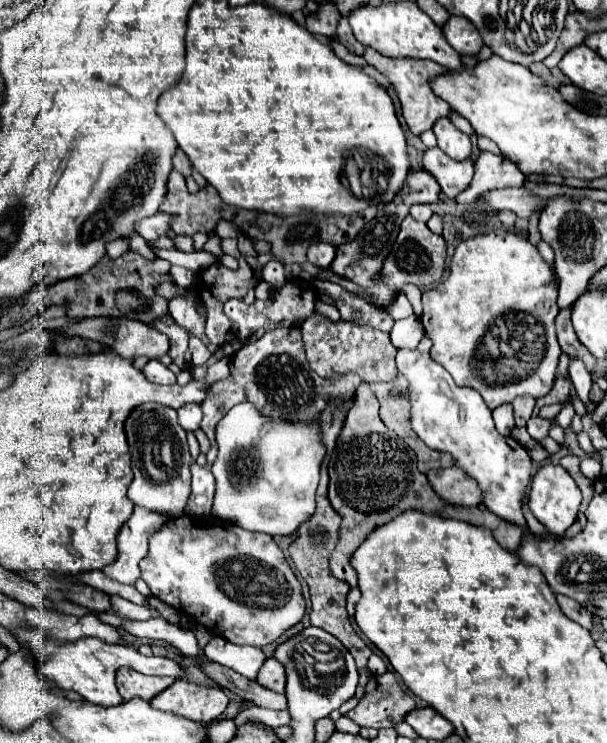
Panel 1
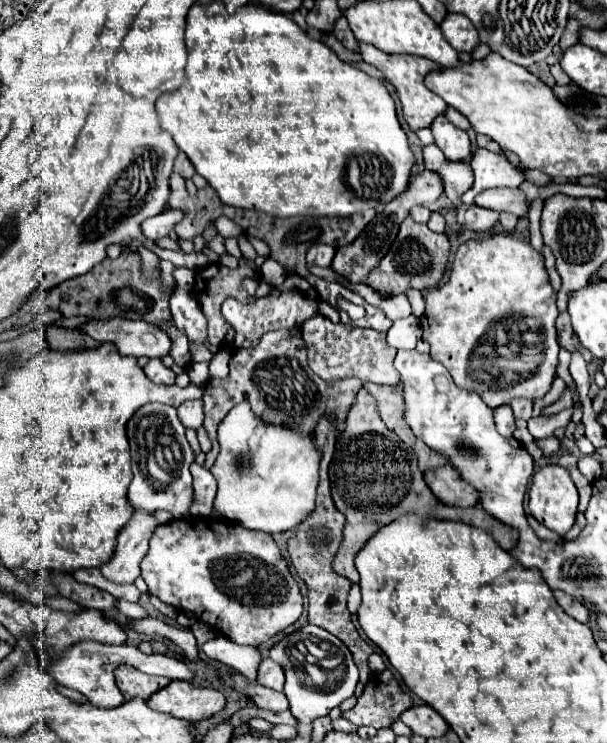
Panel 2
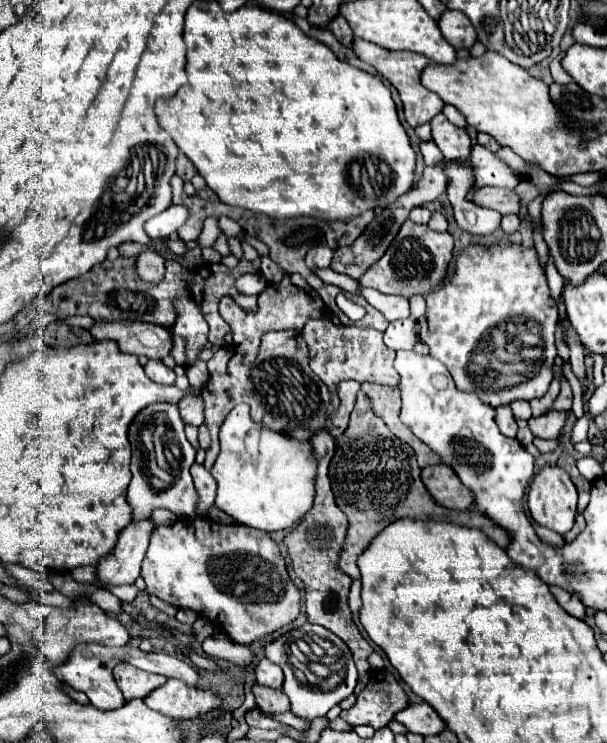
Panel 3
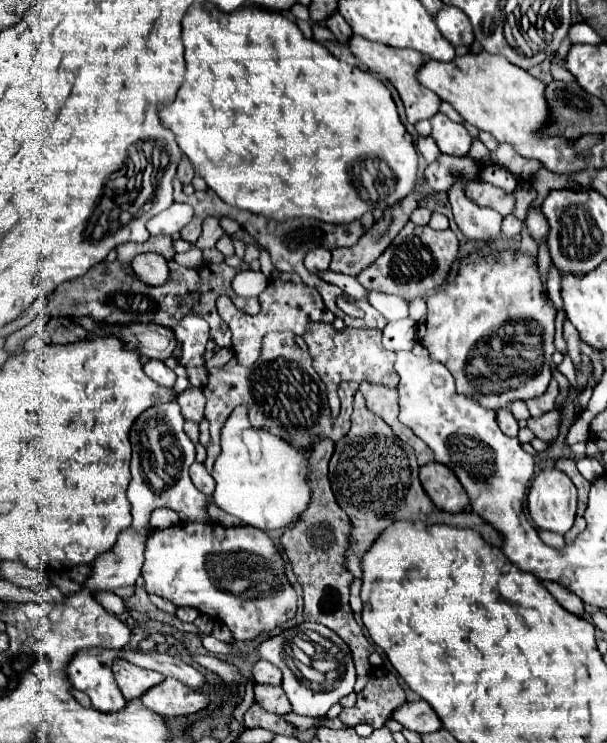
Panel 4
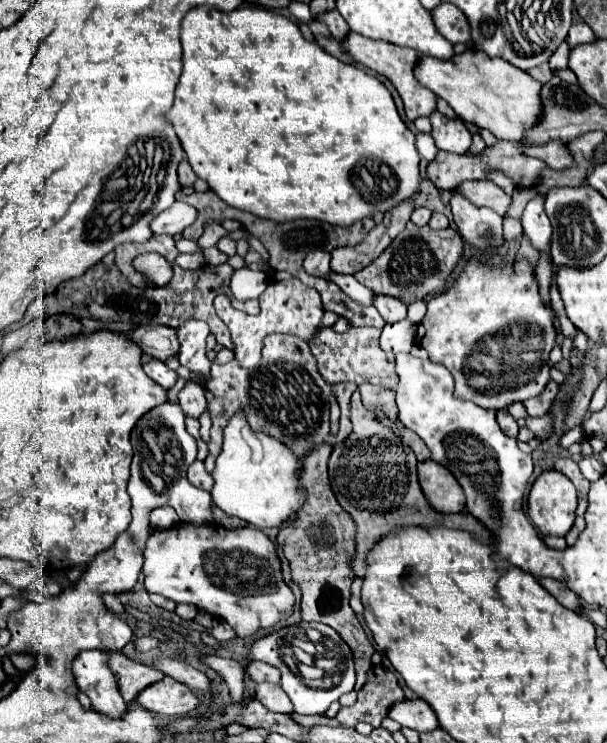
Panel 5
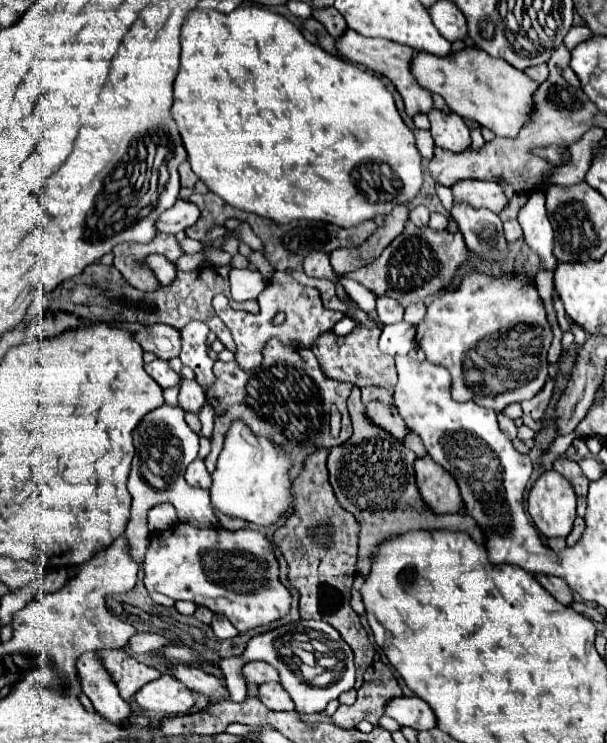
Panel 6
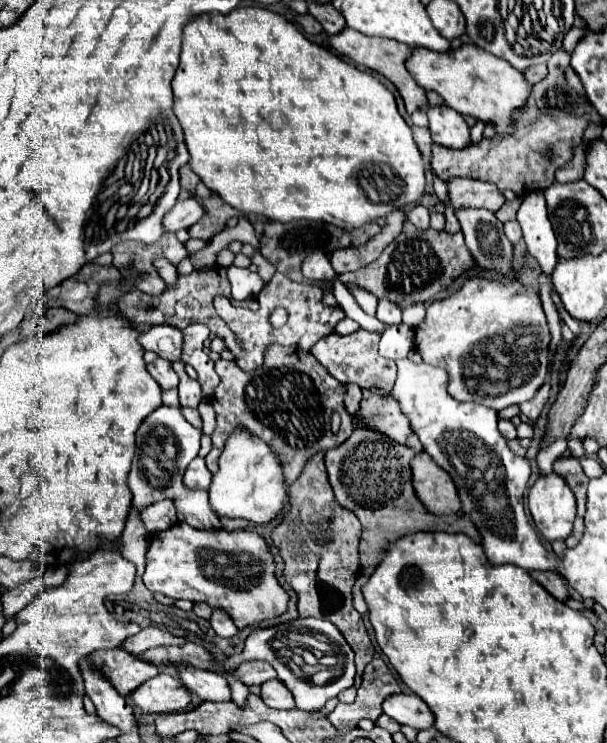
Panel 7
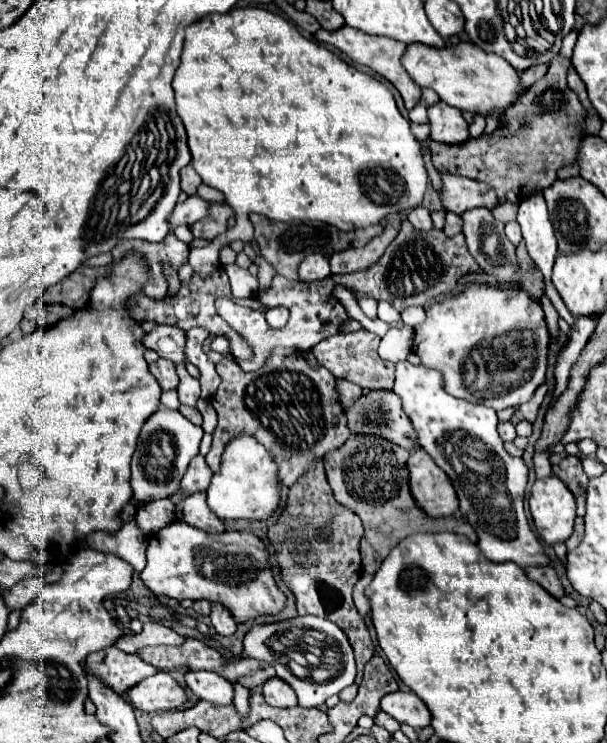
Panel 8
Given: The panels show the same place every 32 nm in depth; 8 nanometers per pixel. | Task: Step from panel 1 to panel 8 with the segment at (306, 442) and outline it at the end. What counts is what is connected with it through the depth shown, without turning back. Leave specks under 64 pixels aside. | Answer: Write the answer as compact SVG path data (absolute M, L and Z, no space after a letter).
M250 436L234 438L222 456L222 468L212 476L208 494L208 506L220 520L266 520L280 504L280 486L276 476L276 464L270 454Z

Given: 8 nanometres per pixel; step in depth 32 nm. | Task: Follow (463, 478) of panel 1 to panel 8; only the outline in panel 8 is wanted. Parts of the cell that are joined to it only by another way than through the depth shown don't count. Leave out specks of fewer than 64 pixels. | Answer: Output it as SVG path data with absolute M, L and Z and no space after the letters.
M418 448L408 458L410 470L410 494L418 502L418 508L430 518L452 516L458 510L458 498L450 478L438 470L426 450Z

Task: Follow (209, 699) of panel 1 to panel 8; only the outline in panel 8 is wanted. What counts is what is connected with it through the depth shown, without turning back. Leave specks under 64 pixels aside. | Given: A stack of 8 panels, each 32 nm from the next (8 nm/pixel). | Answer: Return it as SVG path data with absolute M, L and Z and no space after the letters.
M156 672L154 676L144 678L142 682L138 682L138 686L132 686L126 694L134 708L148 714L176 710L186 700L182 686L168 672Z

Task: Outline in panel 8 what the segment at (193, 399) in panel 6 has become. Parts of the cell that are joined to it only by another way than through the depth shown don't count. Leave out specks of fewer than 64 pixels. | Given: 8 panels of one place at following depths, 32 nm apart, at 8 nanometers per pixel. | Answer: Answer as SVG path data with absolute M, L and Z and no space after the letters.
M176 364L176 372L180 376L180 384L178 384L180 402L188 404L188 406L196 406L196 402L200 398L200 382L188 374L184 364Z

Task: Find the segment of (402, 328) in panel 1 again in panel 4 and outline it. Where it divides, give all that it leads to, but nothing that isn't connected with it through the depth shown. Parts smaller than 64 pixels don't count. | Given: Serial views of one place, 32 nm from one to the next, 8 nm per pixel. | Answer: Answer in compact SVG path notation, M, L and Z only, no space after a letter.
M410 318L390 322L382 332L382 346L386 350L392 352L412 350L414 344L416 344L416 322L412 322Z

